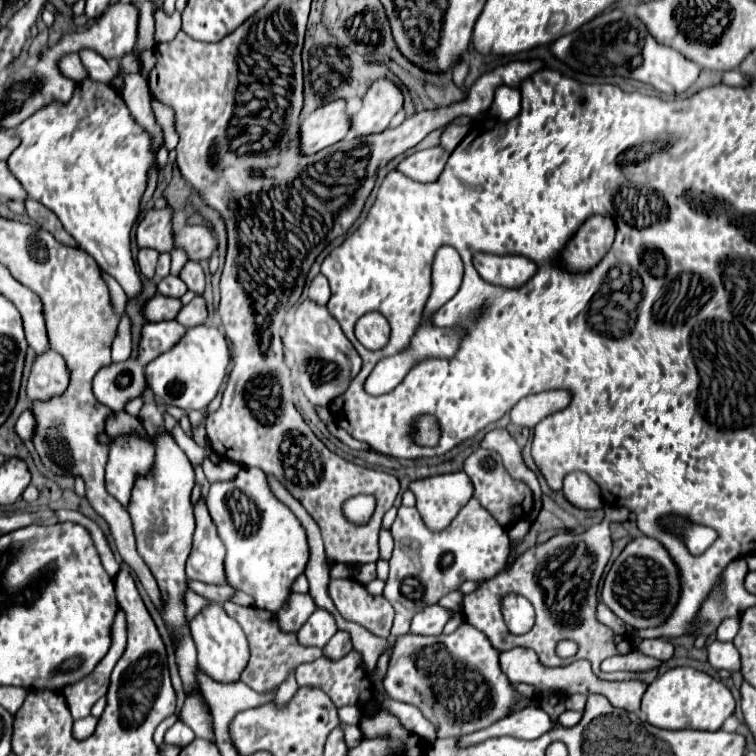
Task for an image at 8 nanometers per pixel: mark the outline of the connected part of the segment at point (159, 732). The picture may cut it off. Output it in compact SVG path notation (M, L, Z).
M173 714L173 716L165 718L165 720L157 726L157 730L155 730L155 744L157 744L157 746L161 746L161 744L163 744L163 736L165 736L165 732L175 724L175 720L177 720L177 716Z

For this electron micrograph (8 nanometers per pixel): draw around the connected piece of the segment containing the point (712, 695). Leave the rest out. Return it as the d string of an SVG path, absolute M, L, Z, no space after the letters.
M671 668L665 674L657 676L645 690L641 712L645 720L653 726L665 730L719 730L725 718L729 718L735 710L735 700L729 688L721 682L711 678L709 674L695 670L695 668Z

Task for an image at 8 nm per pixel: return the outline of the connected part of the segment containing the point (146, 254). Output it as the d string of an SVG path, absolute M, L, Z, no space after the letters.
M141 248L141 250L139 250L137 264L139 264L139 270L141 270L143 276L147 276L147 278L153 278L153 276L155 276L157 258L159 258L159 254L157 254L155 250L151 250L151 248L145 248L145 250Z

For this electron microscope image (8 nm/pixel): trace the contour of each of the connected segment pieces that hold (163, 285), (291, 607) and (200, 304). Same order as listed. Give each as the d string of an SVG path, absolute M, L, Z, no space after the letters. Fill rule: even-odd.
M173 274L165 276L163 280L159 280L157 282L157 288L159 288L159 292L163 296L171 296L171 298L181 298L187 292L185 282L179 276L173 276Z
M291 594L289 600L277 612L281 630L297 632L315 610L315 600L309 594Z
M195 296L187 306L181 308L181 312L177 314L177 322L183 324L185 328L193 328L203 324L207 318L207 308L205 308L205 300L203 296Z

